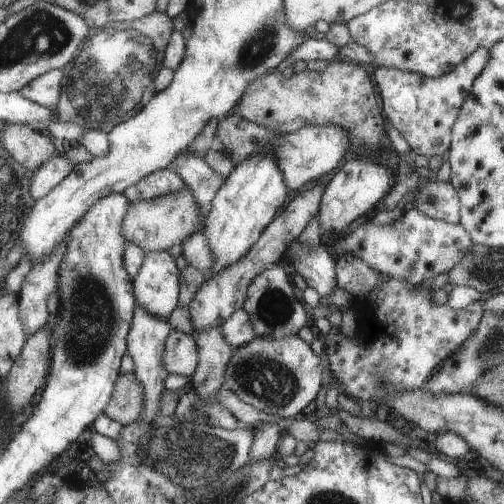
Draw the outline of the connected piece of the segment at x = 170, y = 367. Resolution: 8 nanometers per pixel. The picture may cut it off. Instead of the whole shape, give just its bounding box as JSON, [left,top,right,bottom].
[164,329,198,377]

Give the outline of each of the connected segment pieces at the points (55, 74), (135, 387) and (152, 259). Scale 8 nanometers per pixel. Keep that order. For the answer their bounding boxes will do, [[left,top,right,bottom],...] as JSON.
[[18,69,64,108],[103,373,144,425],[132,251,179,321]]

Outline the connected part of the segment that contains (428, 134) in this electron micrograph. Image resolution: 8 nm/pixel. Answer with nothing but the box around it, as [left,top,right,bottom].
[374,47,490,158]

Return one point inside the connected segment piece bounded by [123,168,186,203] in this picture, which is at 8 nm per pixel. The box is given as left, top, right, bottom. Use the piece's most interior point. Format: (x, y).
(159, 183)

